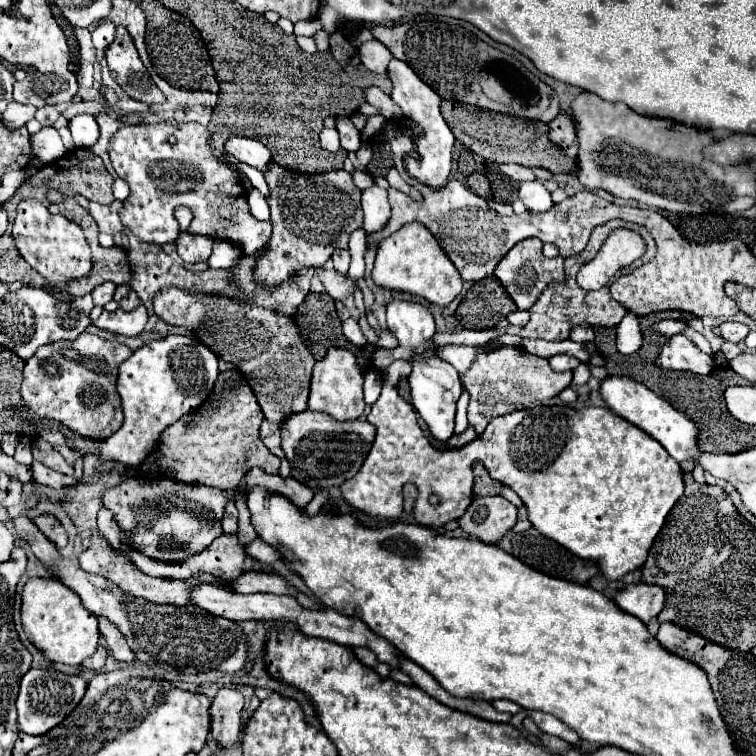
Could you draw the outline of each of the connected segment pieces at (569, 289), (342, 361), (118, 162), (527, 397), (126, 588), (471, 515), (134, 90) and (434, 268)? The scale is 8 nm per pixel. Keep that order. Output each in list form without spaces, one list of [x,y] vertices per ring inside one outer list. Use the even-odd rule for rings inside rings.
[[[617,218],[617,220],[609,220],[609,222],[605,222],[605,224],[601,224],[601,226],[597,226],[597,228],[593,230],[593,234],[591,234],[591,238],[589,238],[589,242],[587,242],[587,248],[585,248],[581,254],[565,258],[565,274],[567,274],[565,284],[555,284],[555,286],[551,284],[551,286],[539,296],[539,300],[535,302],[535,306],[529,310],[529,312],[531,312],[531,320],[529,320],[525,326],[507,326],[505,328],[493,328],[493,330],[481,330],[481,332],[461,330],[461,332],[453,332],[453,334],[437,332],[437,334],[435,334],[435,336],[437,336],[435,344],[439,344],[439,346],[447,346],[447,344],[473,344],[473,346],[475,346],[475,344],[483,344],[483,342],[487,342],[489,338],[499,336],[499,334],[517,334],[517,336],[521,336],[521,338],[561,342],[561,340],[567,340],[567,338],[569,338],[569,332],[571,332],[571,328],[573,328],[575,324],[585,324],[585,326],[605,326],[605,328],[613,328],[613,326],[617,326],[617,324],[621,322],[621,318],[627,314],[627,310],[625,310],[619,302],[613,300],[609,291],[609,286],[603,286],[603,288],[597,290],[597,292],[589,292],[589,290],[583,290],[581,286],[577,286],[575,276],[577,276],[579,268],[581,268],[585,262],[589,262],[589,260],[597,254],[597,250],[599,250],[601,244],[605,242],[605,238],[607,238],[615,228],[619,228],[619,226],[625,226],[625,228],[641,234],[646,242],[646,252],[639,260],[633,263],[633,266],[625,267],[619,271],[616,274],[616,277],[629,274],[634,268],[648,263],[655,258],[657,253],[656,243],[645,227],[638,226],[633,222],[619,220],[619,218]]]
[[[329,348],[325,358],[315,362],[311,392],[309,392],[309,410],[327,412],[337,420],[357,420],[365,408],[363,395],[363,370],[357,364],[355,354],[345,348]]]
[[[159,122],[123,126],[113,134],[109,142],[111,162],[115,172],[127,180],[131,188],[121,210],[121,222],[143,242],[163,246],[167,242],[175,242],[179,236],[179,222],[173,216],[175,208],[187,206],[193,212],[193,222],[189,226],[191,234],[205,234],[217,240],[241,244],[245,254],[261,250],[271,238],[271,222],[257,222],[249,214],[239,176],[223,160],[213,156],[207,128],[193,122],[193,144],[183,142],[183,148],[167,142],[167,136],[177,132],[179,128]],[[191,152],[193,156],[189,156]]]
[[[499,348],[493,352],[483,352],[471,366],[471,370],[461,376],[463,386],[471,394],[469,402],[469,424],[477,434],[483,434],[485,426],[503,414],[527,408],[531,402],[547,400],[557,396],[571,384],[571,370],[553,372],[545,358],[533,356],[523,348]]]
[[[91,530],[91,538],[89,538],[89,546],[81,552],[79,556],[79,564],[81,568],[87,572],[87,574],[101,574],[105,578],[109,578],[113,584],[117,584],[125,594],[129,596],[135,596],[135,598],[143,598],[143,600],[149,600],[149,602],[155,602],[155,604],[171,604],[171,606],[187,606],[189,604],[189,594],[185,594],[185,590],[189,590],[189,586],[197,586],[197,582],[211,582],[215,586],[221,586],[221,588],[229,588],[231,590],[231,584],[229,582],[223,582],[219,580],[217,576],[209,574],[209,572],[199,572],[187,580],[179,580],[179,578],[153,578],[153,576],[147,576],[145,572],[141,572],[135,562],[129,558],[131,552],[137,552],[137,548],[129,542],[129,534],[125,534],[125,530],[121,530],[121,546],[125,548],[125,552],[121,550],[115,550],[113,544],[99,532],[99,530]]]
[[[503,496],[475,498],[463,518],[459,518],[459,528],[475,536],[481,542],[493,544],[517,522],[517,508]]]
[[[117,26],[115,40],[105,50],[105,58],[113,80],[125,90],[127,96],[131,96],[137,102],[145,102],[149,106],[165,102],[165,94],[161,94],[161,90],[153,86],[149,72],[141,66],[133,38],[123,26]]]
[[[405,224],[401,230],[385,238],[377,248],[375,266],[371,272],[373,282],[383,290],[407,292],[425,298],[431,304],[447,306],[461,292],[461,276],[453,262],[443,254],[433,234],[421,224]]]

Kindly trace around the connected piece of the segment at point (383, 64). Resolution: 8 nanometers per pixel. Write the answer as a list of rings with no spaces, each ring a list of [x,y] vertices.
[[[369,40],[359,46],[359,58],[367,70],[371,70],[375,74],[383,74],[383,72],[387,72],[387,66],[389,66],[393,54],[381,42]]]

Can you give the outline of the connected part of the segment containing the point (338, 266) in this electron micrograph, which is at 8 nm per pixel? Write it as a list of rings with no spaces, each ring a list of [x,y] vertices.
[[[336,249],[332,256],[334,269],[340,274],[344,275],[347,273],[351,256],[349,250]]]

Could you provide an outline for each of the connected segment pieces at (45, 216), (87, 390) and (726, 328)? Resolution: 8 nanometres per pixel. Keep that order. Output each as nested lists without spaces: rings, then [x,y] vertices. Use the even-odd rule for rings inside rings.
[[[23,200],[17,206],[17,216],[15,216],[15,222],[13,222],[11,236],[15,240],[17,250],[29,262],[29,266],[33,270],[37,270],[47,280],[47,284],[51,286],[51,294],[59,302],[69,302],[71,304],[75,298],[69,292],[65,292],[65,286],[73,280],[87,278],[93,270],[91,250],[89,250],[89,244],[83,236],[83,230],[75,222],[67,220],[61,214],[53,216],[41,202]]]
[[[87,332],[79,334],[75,340],[47,344],[25,364],[21,386],[23,404],[35,418],[51,418],[79,436],[105,440],[123,424],[121,398],[115,384],[117,370],[129,356],[131,350],[127,346],[101,340]]]
[[[729,320],[723,322],[723,324],[719,324],[719,330],[721,330],[723,338],[729,340],[729,342],[741,342],[747,336],[747,332],[749,332],[749,328],[745,324],[741,324],[741,322],[729,322]]]

